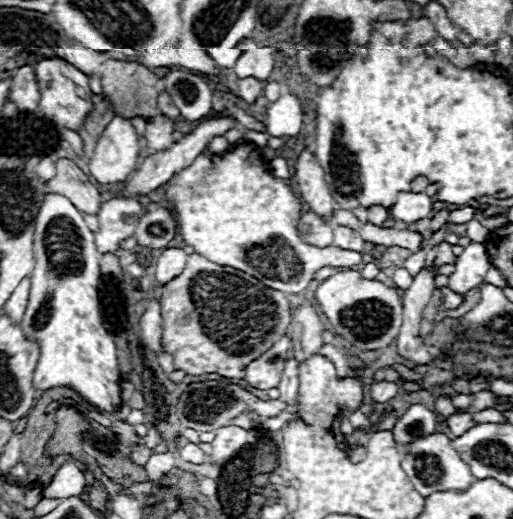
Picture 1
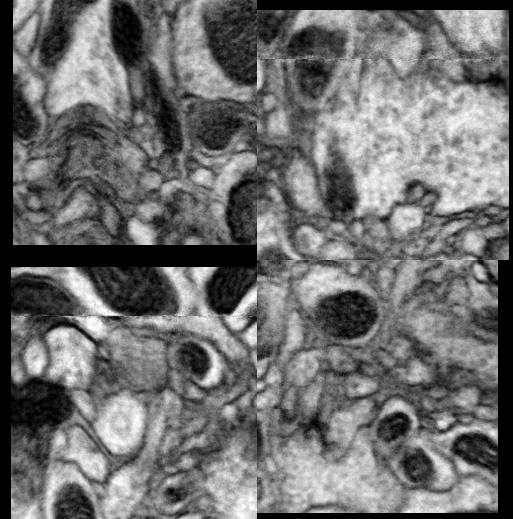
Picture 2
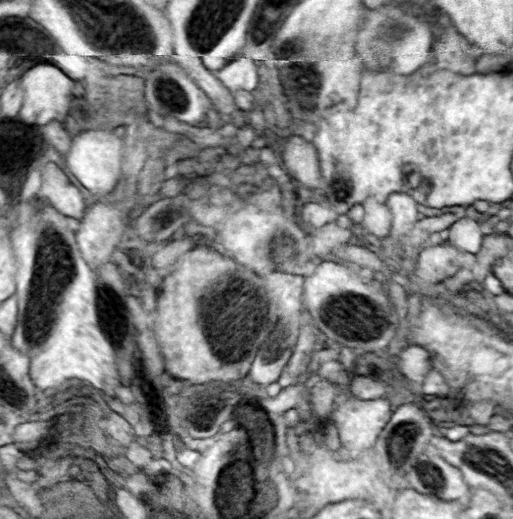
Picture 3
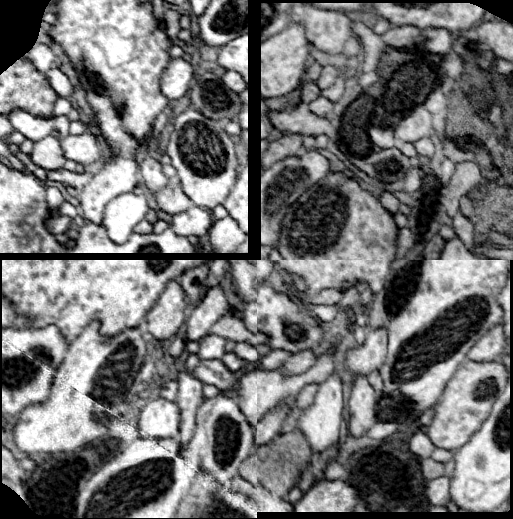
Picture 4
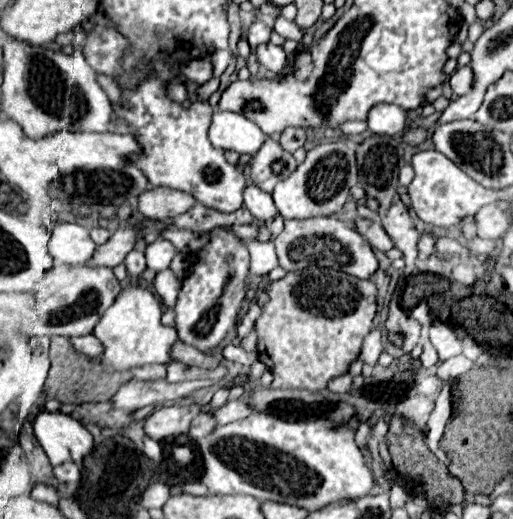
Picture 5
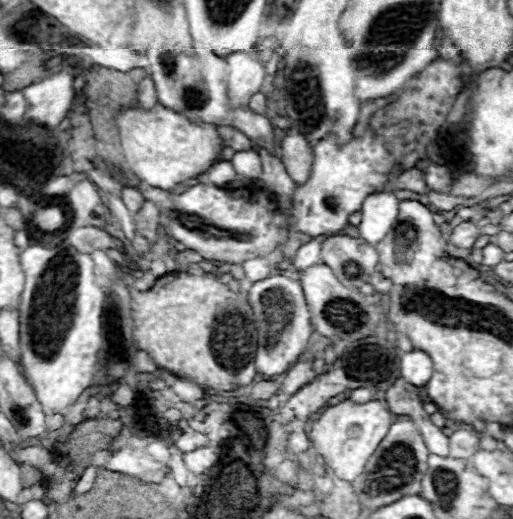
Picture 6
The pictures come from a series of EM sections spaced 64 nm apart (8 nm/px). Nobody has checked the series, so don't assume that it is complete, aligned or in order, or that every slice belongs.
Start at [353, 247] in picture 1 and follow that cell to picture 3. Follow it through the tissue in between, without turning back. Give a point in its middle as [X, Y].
[329, 239]

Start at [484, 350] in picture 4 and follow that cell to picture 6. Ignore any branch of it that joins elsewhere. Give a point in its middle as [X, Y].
[8, 327]

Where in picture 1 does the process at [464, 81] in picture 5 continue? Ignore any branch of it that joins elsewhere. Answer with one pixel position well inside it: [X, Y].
[458, 424]

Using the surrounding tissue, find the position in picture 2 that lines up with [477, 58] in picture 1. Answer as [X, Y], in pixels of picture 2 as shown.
[473, 68]

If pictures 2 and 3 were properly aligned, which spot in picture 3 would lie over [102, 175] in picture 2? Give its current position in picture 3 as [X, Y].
[90, 443]

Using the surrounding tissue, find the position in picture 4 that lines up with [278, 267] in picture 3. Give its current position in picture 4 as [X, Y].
[239, 226]

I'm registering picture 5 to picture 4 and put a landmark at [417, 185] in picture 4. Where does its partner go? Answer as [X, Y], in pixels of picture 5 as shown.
[394, 368]

